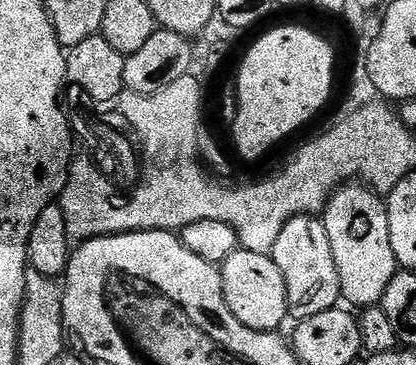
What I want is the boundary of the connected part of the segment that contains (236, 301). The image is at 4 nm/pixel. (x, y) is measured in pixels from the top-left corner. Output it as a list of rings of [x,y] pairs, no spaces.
[[[244,250],[233,252],[231,258],[227,258],[225,263],[220,265],[219,287],[222,294],[225,295],[225,301],[231,314],[235,314],[235,318],[239,318],[239,322],[243,322],[243,326],[247,326],[251,330],[277,332],[280,324],[289,316],[287,282],[283,282],[283,273],[279,270],[279,266],[275,266],[272,255],[264,256]]]

